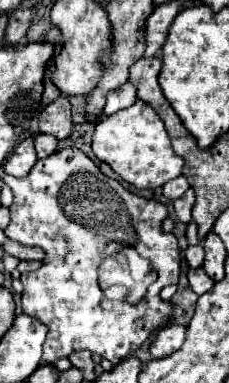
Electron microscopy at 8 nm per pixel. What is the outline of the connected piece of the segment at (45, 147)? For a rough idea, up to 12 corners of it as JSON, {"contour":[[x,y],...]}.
{"contour":[[47,134],[35,138],[37,158],[47,158],[55,152],[57,138]]}

